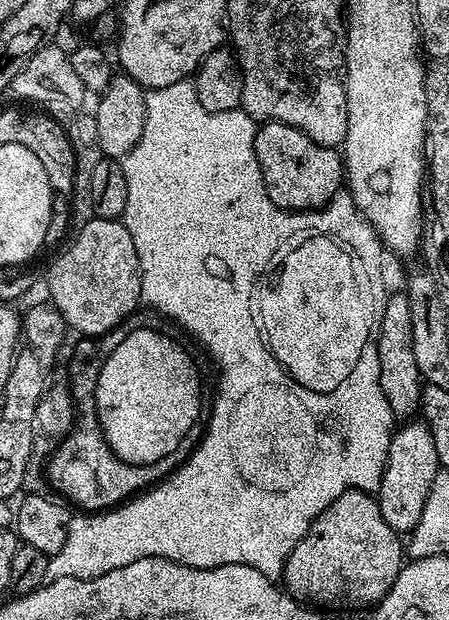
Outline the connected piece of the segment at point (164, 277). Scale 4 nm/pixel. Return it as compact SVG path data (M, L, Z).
M191 81L165 85L147 91L147 108L145 109L145 129L141 133L141 141L133 145L133 149L121 162L125 173L125 185L129 189L129 197L125 197L125 213L121 220L127 226L129 237L133 237L133 249L137 249L139 258L139 276L141 277L141 299L148 303L152 312L167 316L168 320L180 323L193 338L215 358L219 366L219 392L215 395L215 404L211 407L211 420L206 420L205 430L198 447L188 455L187 462L176 467L166 479L154 484L150 489L136 494L130 501L104 510L102 513L75 513L69 521L69 537L65 537L65 545L57 554L49 558L48 580L53 579L96 579L99 575L108 575L113 569L121 569L125 565L133 565L133 561L141 561L145 557L161 557L186 567L220 567L221 565L249 565L257 569L265 577L275 581L283 574L289 553L310 532L311 522L326 507L333 505L337 497L346 491L378 492L383 471L387 468L387 454L393 434L393 416L389 409L389 401L385 401L385 393L381 389L381 377L375 379L375 355L377 347L373 341L368 342L364 349L367 355L359 359L359 367L355 367L355 375L347 379L347 387L339 387L335 395L311 395L311 391L303 391L303 387L295 387L275 363L271 363L271 355L267 355L267 344L261 334L253 309L245 309L245 289L257 287L259 267L259 229L298 229L301 233L301 213L296 213L293 221L285 217L285 209L279 207L269 197L263 174L255 152L256 120L246 111L210 111L201 105L195 92L195 84Z

